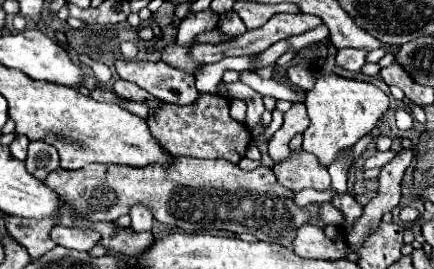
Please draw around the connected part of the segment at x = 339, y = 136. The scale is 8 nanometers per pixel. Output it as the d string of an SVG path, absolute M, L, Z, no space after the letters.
M336 75L320 77L306 93L306 109L310 117L310 125L303 133L303 150L314 153L320 159L322 167L330 167L344 151L356 145L360 137L370 133L376 127L378 119L388 109L388 95L372 83L342 79Z

